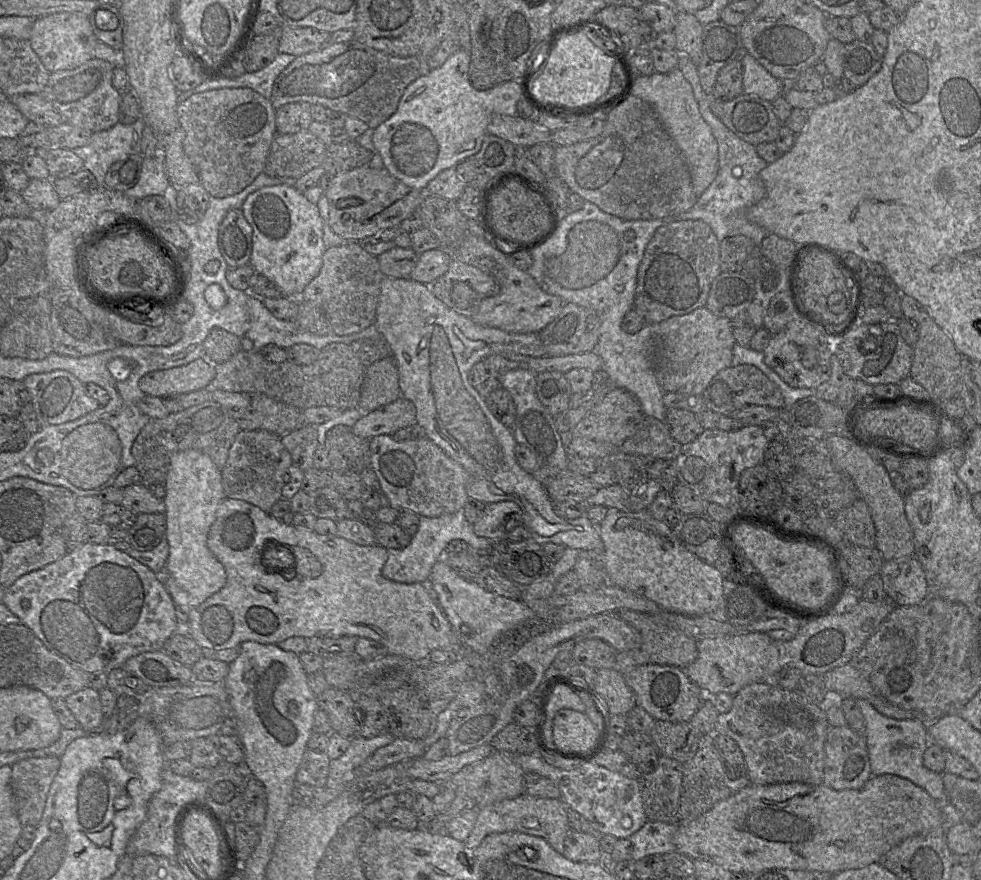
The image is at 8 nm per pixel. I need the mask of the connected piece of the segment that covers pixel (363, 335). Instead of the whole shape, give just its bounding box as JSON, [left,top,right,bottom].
[246,293,383,350]

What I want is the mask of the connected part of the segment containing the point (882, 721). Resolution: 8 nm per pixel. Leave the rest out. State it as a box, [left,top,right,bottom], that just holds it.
[856,699,946,801]

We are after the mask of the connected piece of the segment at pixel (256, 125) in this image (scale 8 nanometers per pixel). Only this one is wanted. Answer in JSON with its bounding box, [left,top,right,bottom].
[176,88,276,196]

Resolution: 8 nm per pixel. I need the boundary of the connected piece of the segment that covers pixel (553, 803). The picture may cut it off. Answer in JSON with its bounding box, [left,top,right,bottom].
[464,793,571,854]

